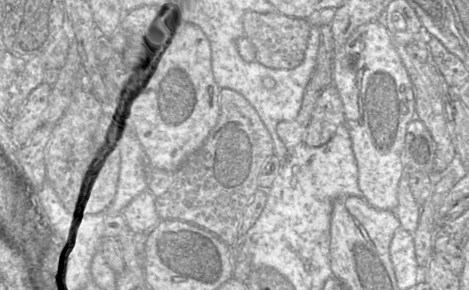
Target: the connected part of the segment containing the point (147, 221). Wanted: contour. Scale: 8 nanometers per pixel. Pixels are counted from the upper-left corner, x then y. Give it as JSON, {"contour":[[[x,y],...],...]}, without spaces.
{"contour":[[[145,190],[122,211],[128,227],[134,233],[149,232],[160,220],[156,211],[156,197]]]}

